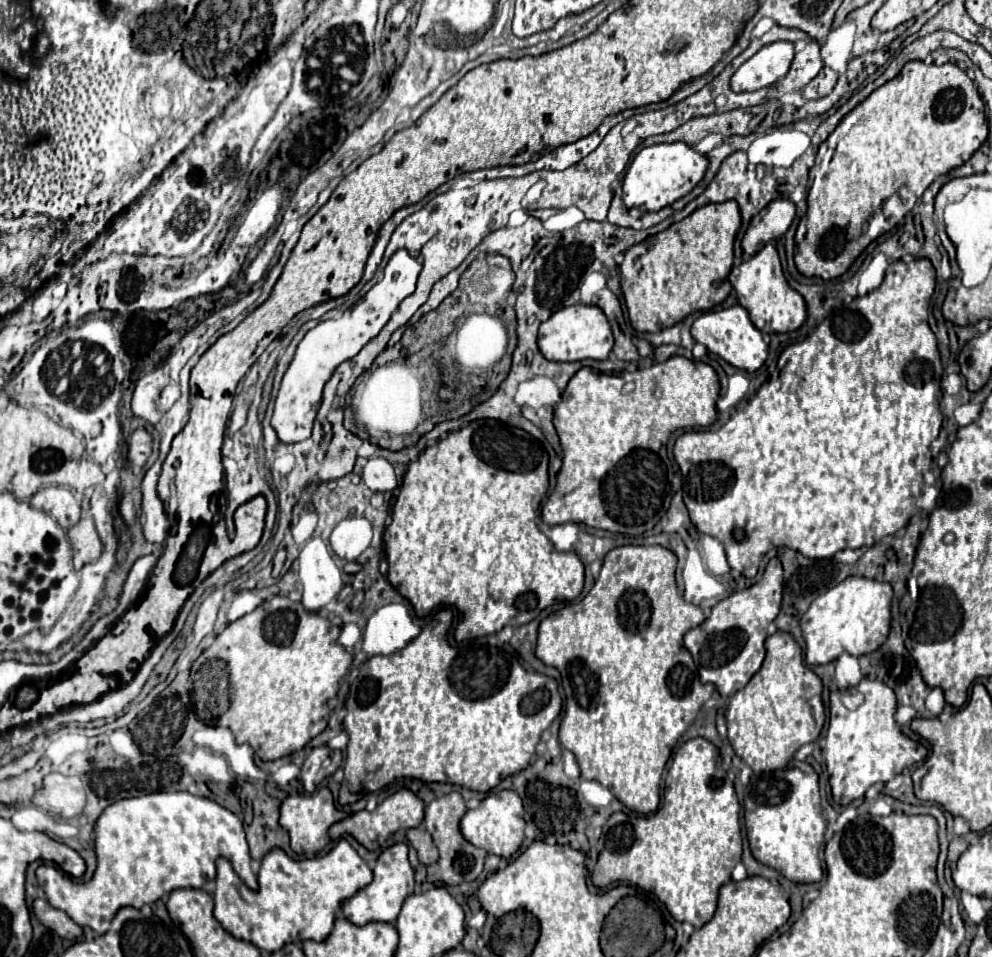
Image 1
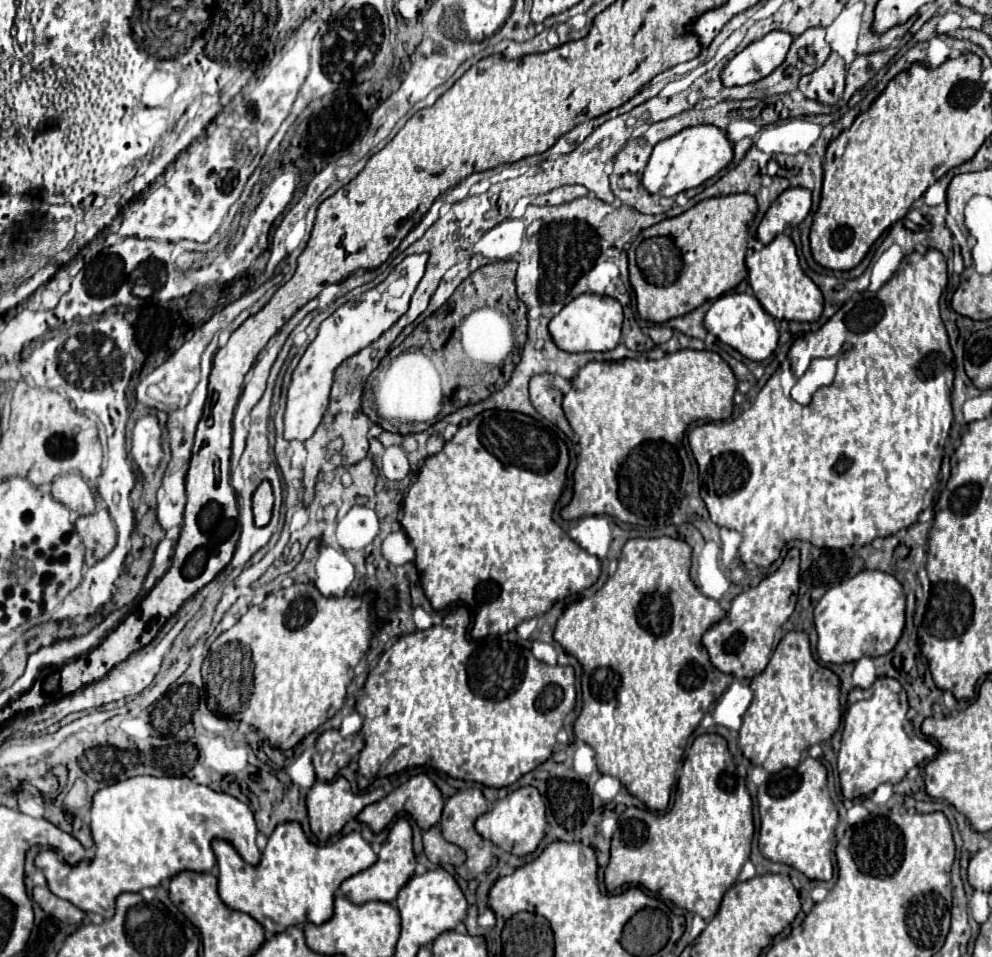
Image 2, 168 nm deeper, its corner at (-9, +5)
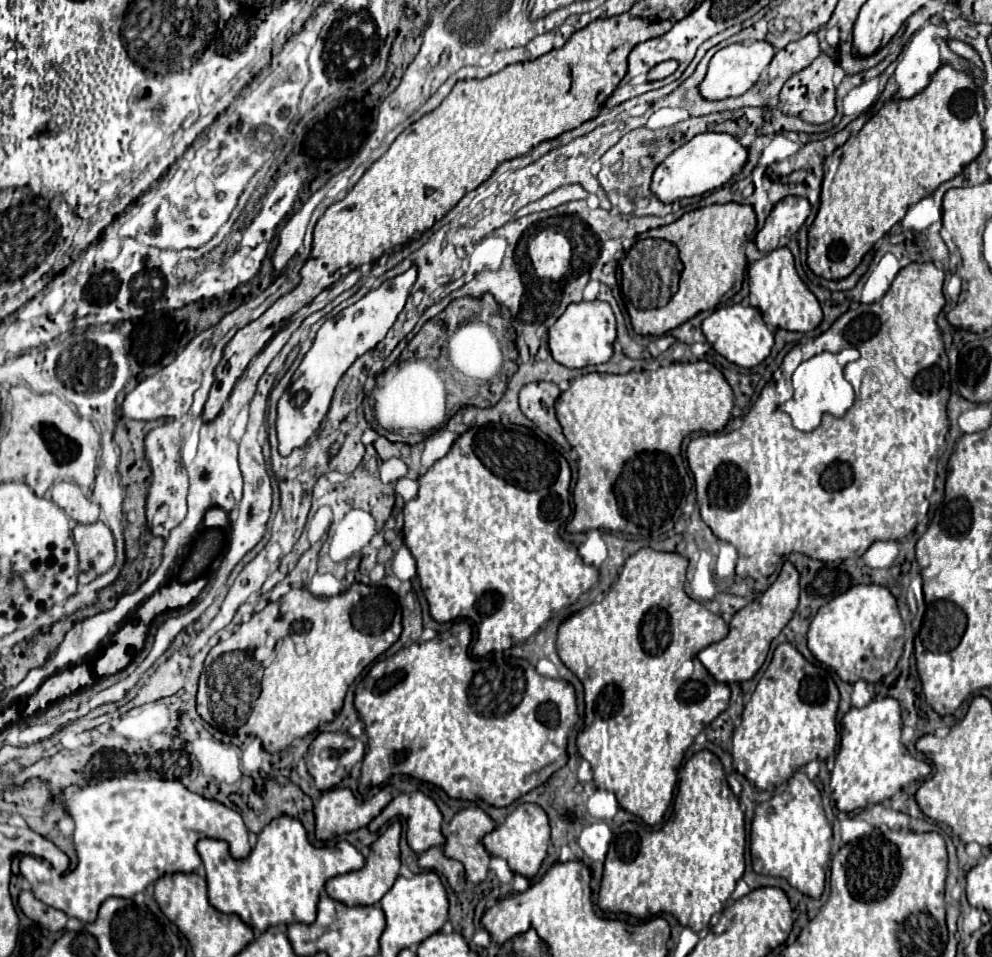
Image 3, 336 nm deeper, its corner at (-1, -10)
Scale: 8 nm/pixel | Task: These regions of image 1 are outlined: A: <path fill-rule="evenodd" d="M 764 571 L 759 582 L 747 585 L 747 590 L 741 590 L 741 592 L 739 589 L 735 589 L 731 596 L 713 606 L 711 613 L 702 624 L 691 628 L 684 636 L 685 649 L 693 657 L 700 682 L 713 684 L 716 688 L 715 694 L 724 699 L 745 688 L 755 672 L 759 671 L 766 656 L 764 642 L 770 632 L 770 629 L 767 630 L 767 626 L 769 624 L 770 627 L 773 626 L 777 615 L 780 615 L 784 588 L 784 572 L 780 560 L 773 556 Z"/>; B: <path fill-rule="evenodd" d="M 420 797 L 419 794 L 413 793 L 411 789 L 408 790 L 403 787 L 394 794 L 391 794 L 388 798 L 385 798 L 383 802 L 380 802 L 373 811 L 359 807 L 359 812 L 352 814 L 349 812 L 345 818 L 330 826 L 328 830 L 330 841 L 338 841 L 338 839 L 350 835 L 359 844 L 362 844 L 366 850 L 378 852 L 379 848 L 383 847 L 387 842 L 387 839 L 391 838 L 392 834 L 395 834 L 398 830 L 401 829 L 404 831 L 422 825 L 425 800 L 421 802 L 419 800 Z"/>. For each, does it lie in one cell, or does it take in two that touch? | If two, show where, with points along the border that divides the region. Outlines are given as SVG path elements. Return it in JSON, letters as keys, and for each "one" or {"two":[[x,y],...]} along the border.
{"A":"one","B":"one"}

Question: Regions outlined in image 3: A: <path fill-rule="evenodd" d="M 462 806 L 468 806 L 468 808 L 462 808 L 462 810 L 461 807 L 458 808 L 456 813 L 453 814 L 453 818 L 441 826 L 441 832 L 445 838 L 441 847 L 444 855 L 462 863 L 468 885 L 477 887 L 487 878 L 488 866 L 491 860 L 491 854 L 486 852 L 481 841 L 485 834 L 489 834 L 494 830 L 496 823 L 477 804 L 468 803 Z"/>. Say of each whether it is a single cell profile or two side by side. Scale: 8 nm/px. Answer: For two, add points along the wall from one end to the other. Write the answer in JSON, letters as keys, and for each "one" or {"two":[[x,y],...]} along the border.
{"A":"one"}

